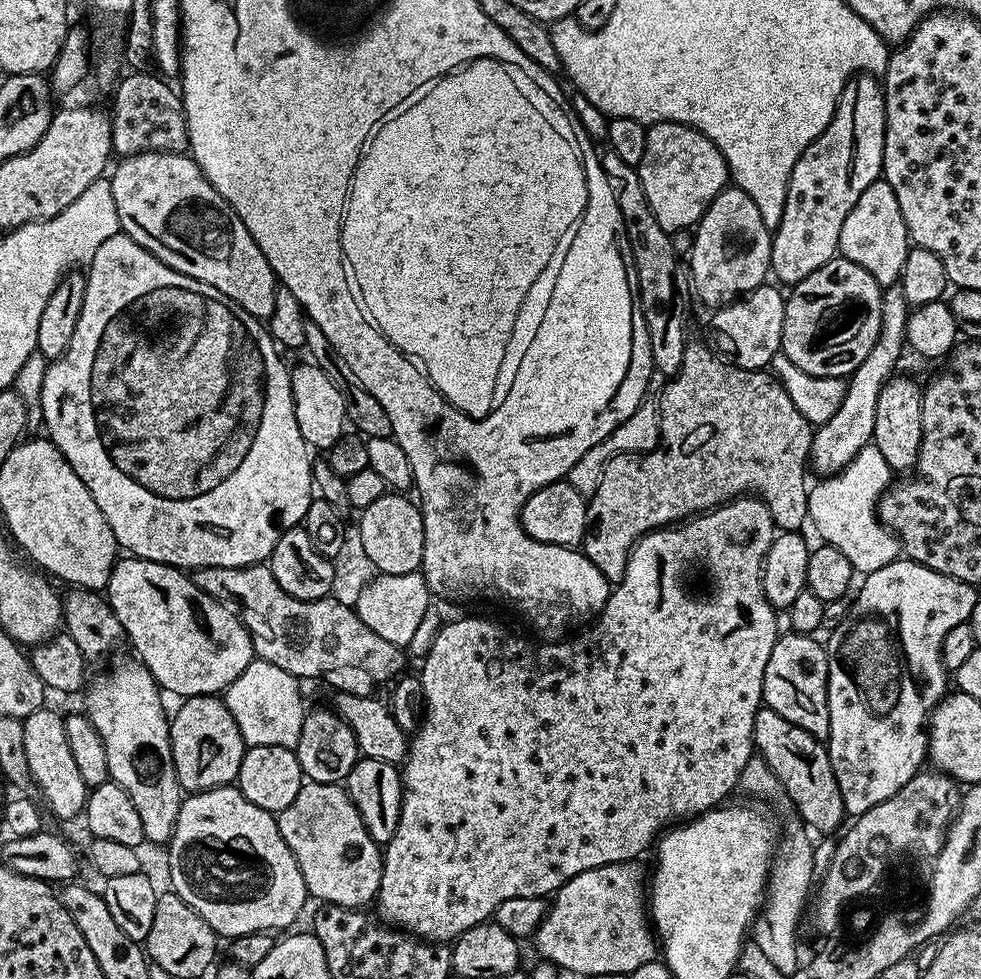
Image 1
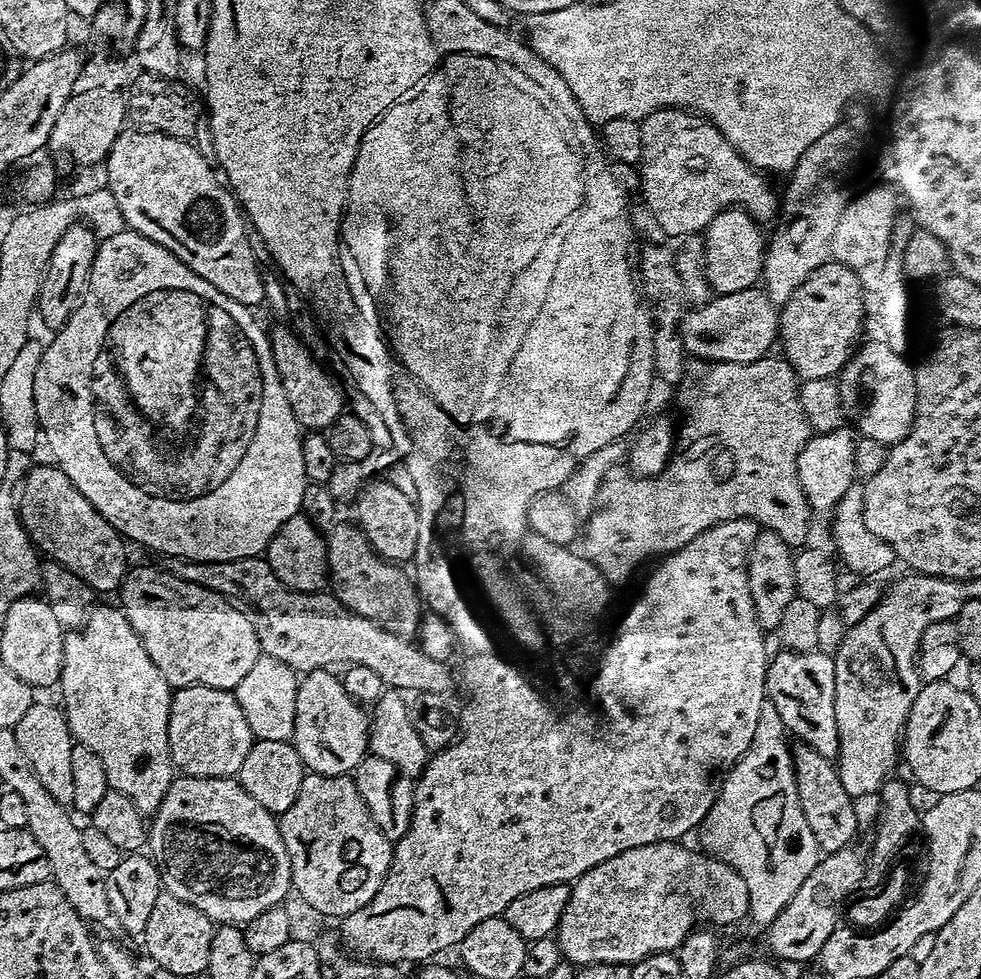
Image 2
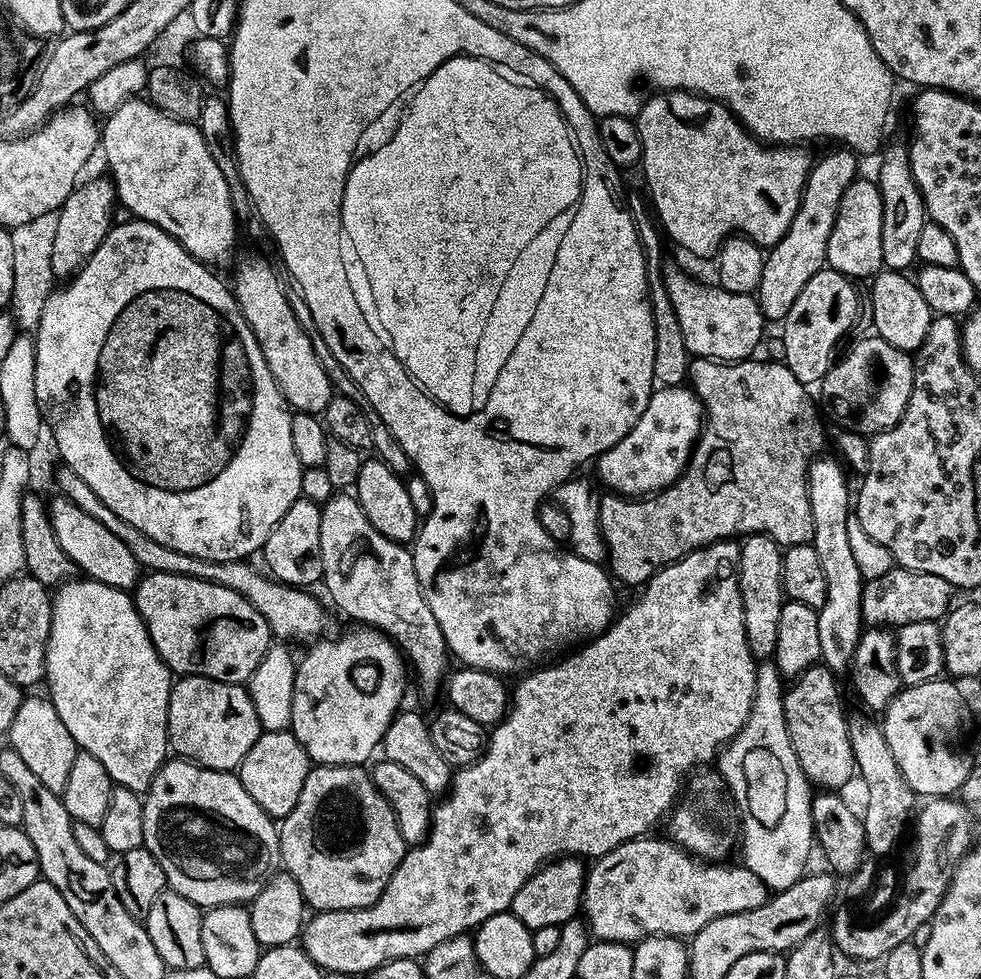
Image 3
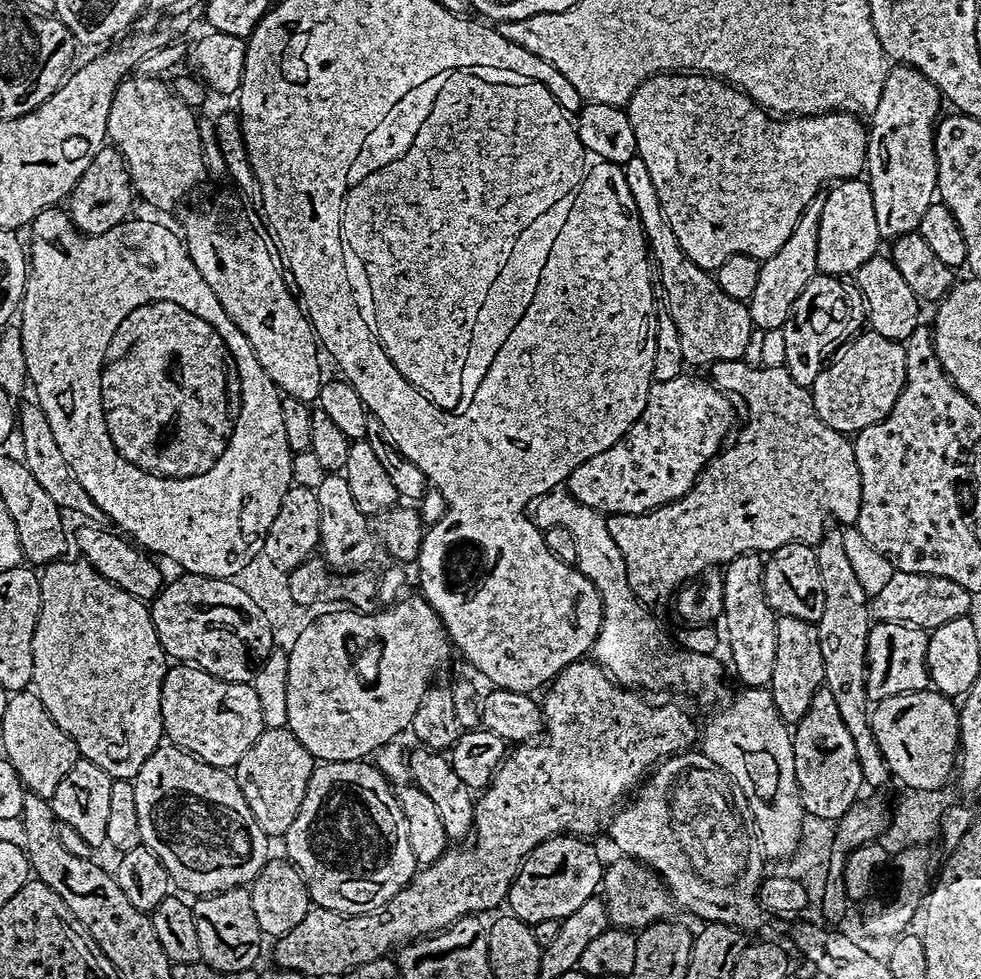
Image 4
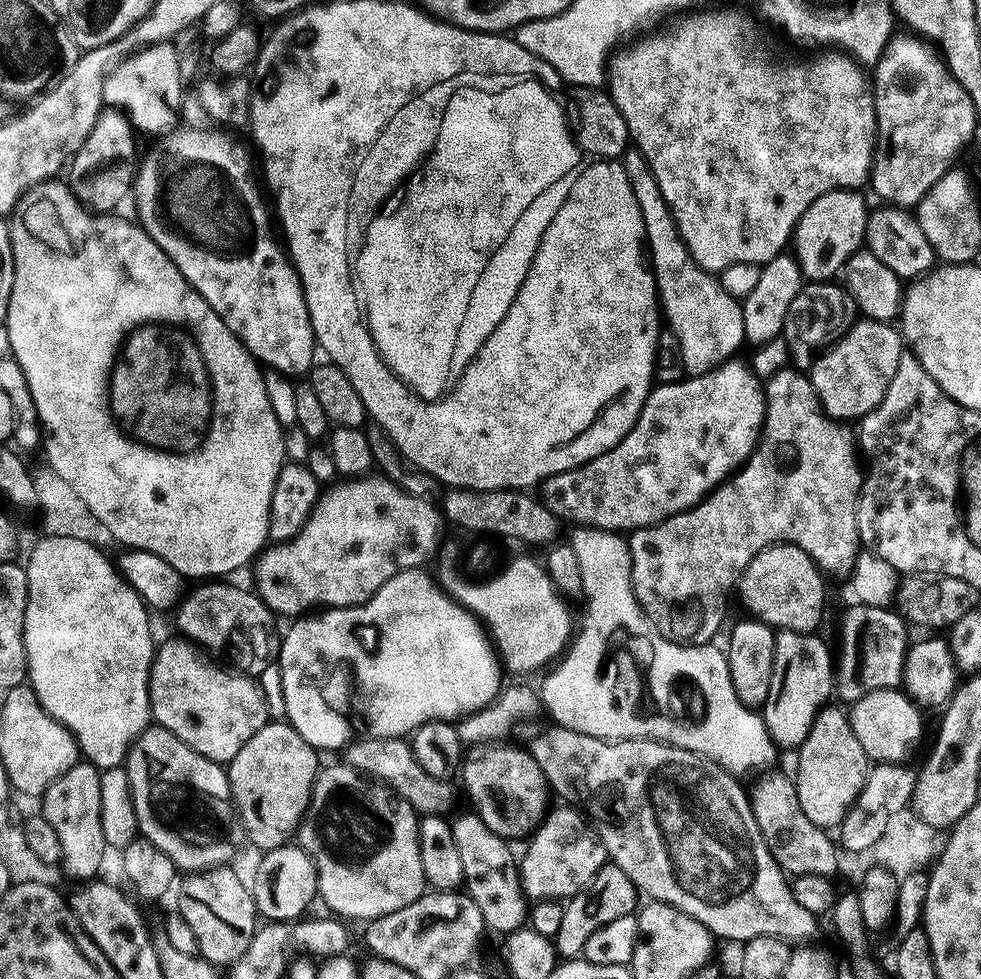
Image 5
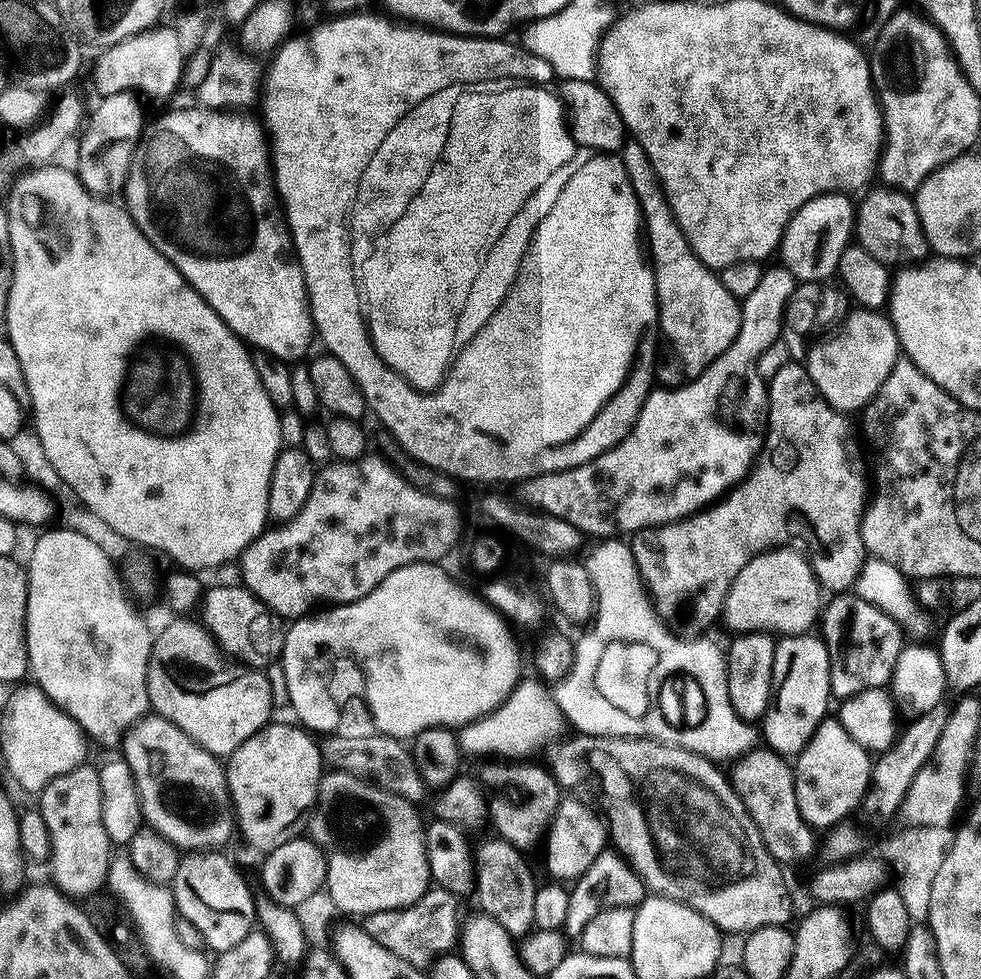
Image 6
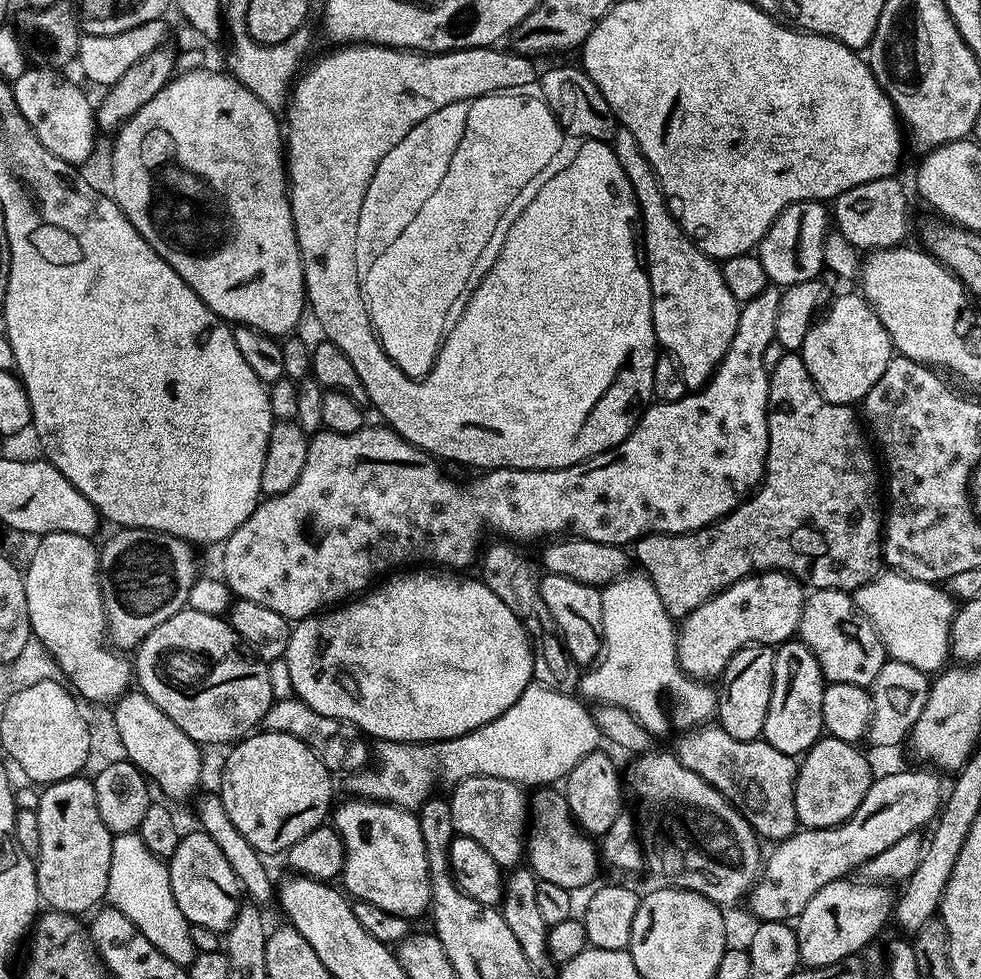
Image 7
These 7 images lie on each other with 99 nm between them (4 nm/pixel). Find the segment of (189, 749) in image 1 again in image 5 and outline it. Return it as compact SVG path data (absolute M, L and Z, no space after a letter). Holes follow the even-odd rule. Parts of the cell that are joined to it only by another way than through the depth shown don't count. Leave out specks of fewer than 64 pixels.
M175 638L176 640L168 640L164 645L155 649L152 658L152 673L148 679L148 703L150 705L150 716L159 727L170 730L170 734L174 734L182 742L186 742L186 746L190 746L198 754L202 754L206 758L217 762L227 762L234 758L234 754L238 754L238 750L242 750L242 746L246 746L246 742L250 742L250 738L254 738L254 734L258 734L258 730L262 730L264 724L269 723L270 715L268 711L267 698L264 697L263 690L259 683L251 676L245 676L235 670L229 670L227 667L219 668L212 659L209 658L197 645L189 642L184 638Z

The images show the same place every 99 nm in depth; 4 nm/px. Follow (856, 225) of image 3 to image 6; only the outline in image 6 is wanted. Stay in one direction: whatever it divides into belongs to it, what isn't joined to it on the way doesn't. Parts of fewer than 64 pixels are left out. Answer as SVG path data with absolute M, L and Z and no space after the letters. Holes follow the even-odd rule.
M847 195L819 196L802 206L788 220L778 249L779 263L800 282L824 282L836 276L838 258L854 236L854 204Z

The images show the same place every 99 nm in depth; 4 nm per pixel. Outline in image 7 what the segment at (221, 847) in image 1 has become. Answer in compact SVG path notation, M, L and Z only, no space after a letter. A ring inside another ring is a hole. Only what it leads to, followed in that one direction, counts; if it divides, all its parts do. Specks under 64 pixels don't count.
M125 692L115 701L115 708L116 736L124 747L123 755L131 760L155 787L157 784L169 796L169 801L188 800L192 795L195 797L196 787L200 784L201 745L191 740L161 708L154 706L154 702L150 702L145 692Z

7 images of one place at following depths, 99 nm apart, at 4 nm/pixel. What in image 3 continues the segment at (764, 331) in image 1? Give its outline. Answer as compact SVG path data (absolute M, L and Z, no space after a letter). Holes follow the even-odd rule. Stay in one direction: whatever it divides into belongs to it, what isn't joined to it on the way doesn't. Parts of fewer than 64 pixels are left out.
M665 259L662 264L664 285L668 291L670 302L674 306L674 314L678 314L678 326L682 326L682 338L686 338L686 350L689 357L717 362L735 362L747 360L760 344L764 336L766 317L760 309L759 299L752 294L734 294L717 286L715 283L703 284L692 276L687 276L674 261Z

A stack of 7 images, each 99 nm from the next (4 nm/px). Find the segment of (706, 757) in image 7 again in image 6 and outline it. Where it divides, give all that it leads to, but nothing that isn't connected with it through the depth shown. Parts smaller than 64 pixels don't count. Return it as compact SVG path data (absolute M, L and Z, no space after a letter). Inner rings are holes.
M756 748L746 752L737 764L730 774L732 787L742 798L770 855L780 864L804 859L814 846L815 835L798 810L795 773L787 759L771 749Z

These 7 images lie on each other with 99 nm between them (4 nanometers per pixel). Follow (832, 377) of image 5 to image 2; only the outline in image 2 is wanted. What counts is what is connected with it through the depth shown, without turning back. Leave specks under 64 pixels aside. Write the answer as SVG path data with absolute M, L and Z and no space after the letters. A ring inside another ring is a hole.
M883 339L863 344L853 351L838 374L840 406L843 415L853 420L851 423L861 437L891 446L906 438L914 422L916 373L913 365L908 365L909 357L895 352Z

